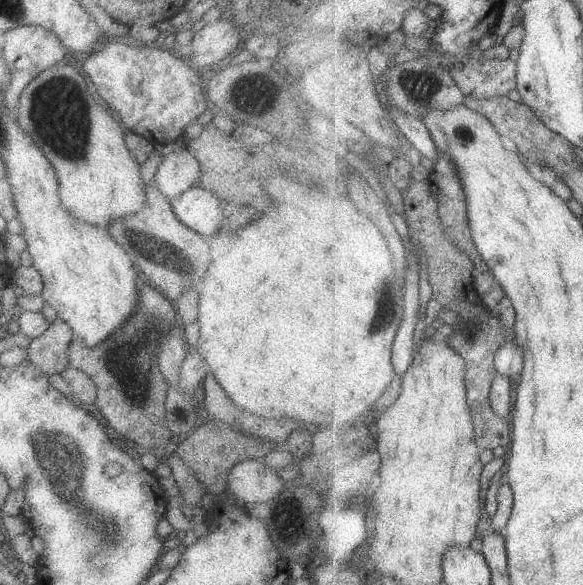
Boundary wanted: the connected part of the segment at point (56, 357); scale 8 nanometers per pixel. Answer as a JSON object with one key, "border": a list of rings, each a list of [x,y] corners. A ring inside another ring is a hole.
{"border":[[[55,319],[26,349],[26,360],[46,376],[60,374],[68,367],[70,328]]]}

